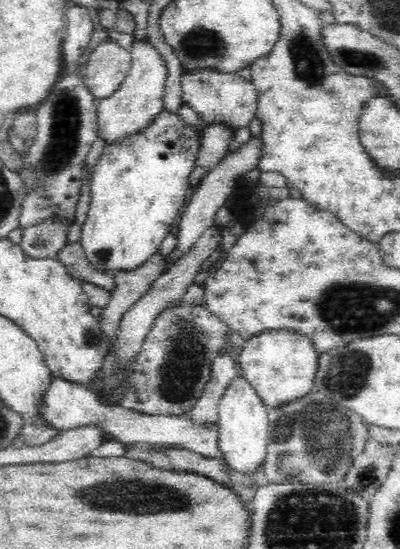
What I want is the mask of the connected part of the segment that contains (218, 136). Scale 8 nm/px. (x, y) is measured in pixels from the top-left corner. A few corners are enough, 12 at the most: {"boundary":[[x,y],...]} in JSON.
{"boundary":[[222,122],[204,124],[201,148],[188,187],[231,153],[235,131]]}

